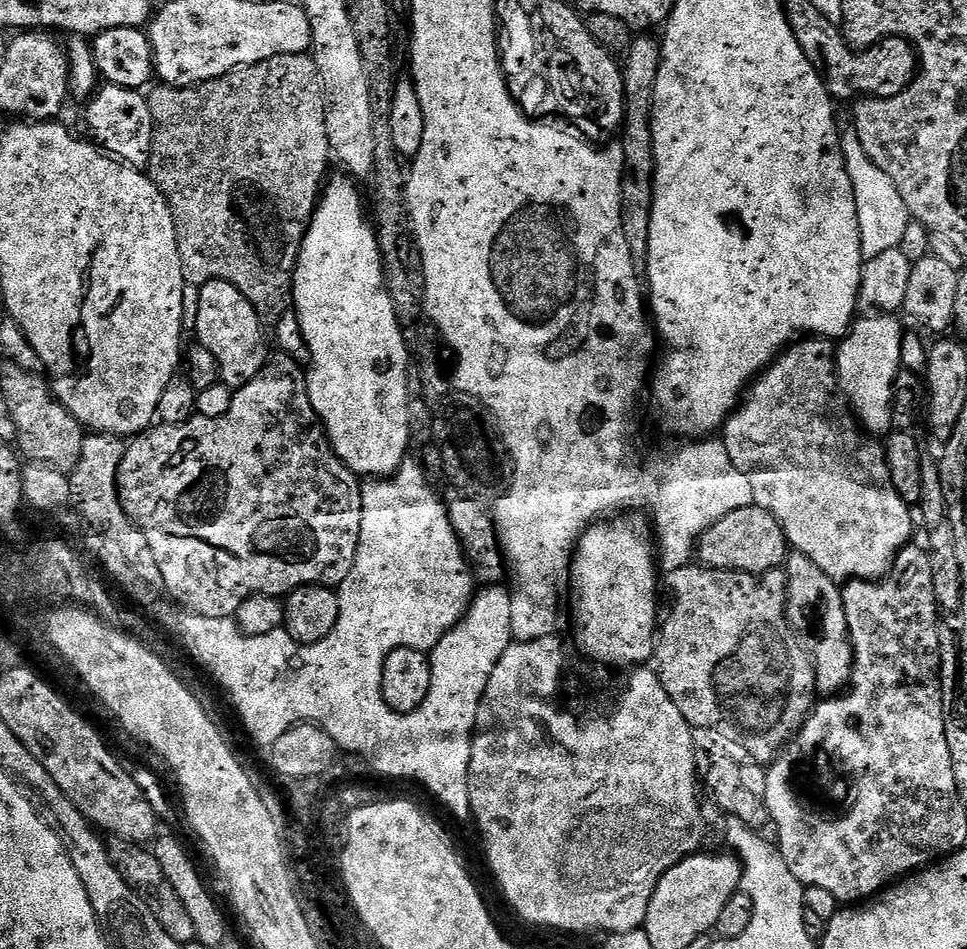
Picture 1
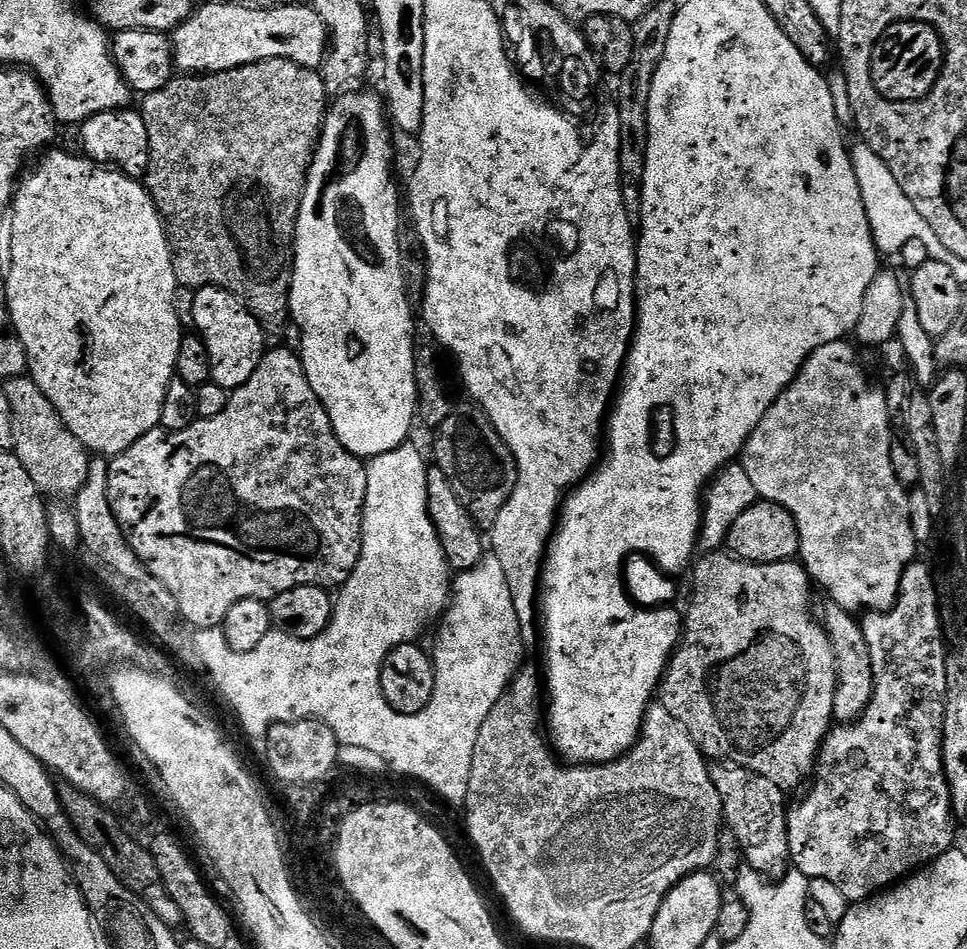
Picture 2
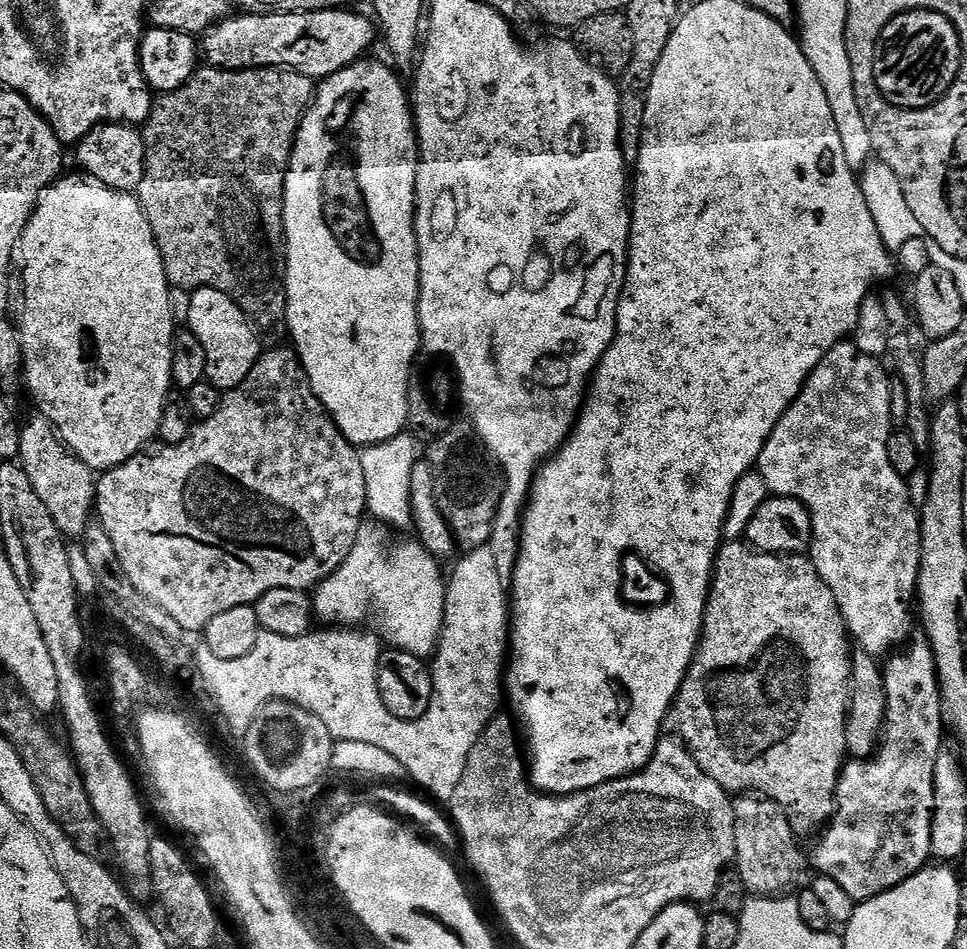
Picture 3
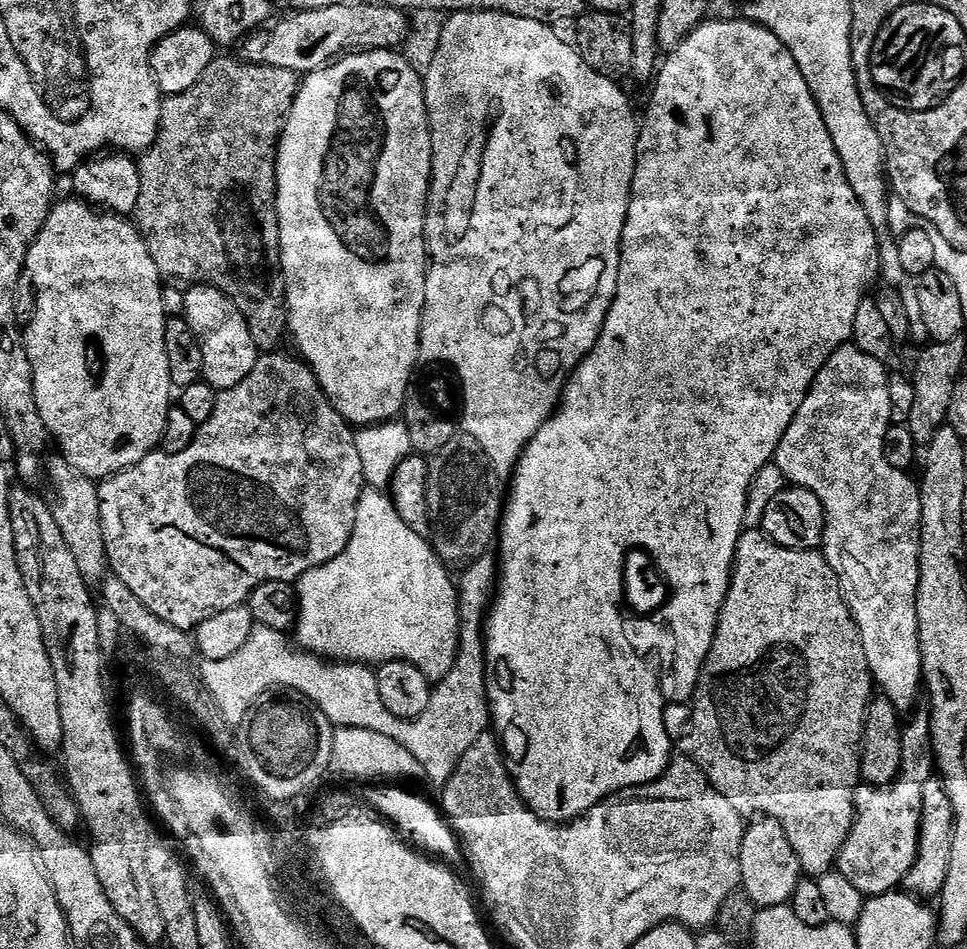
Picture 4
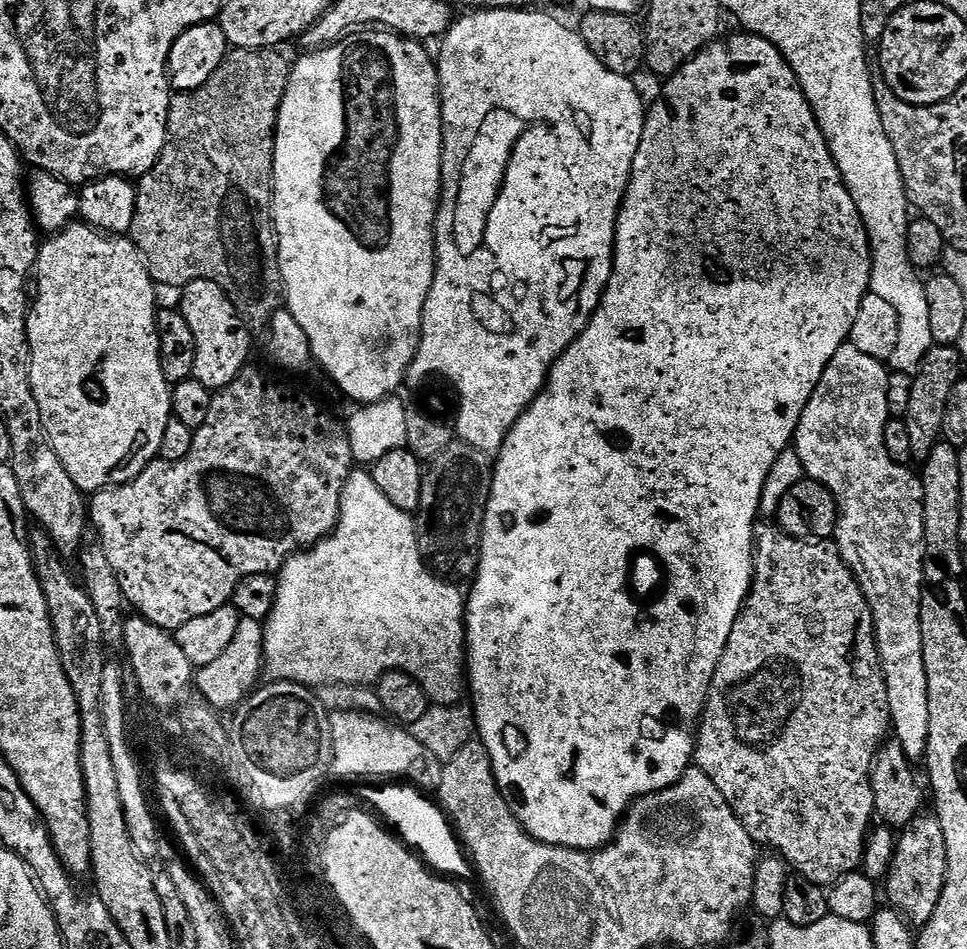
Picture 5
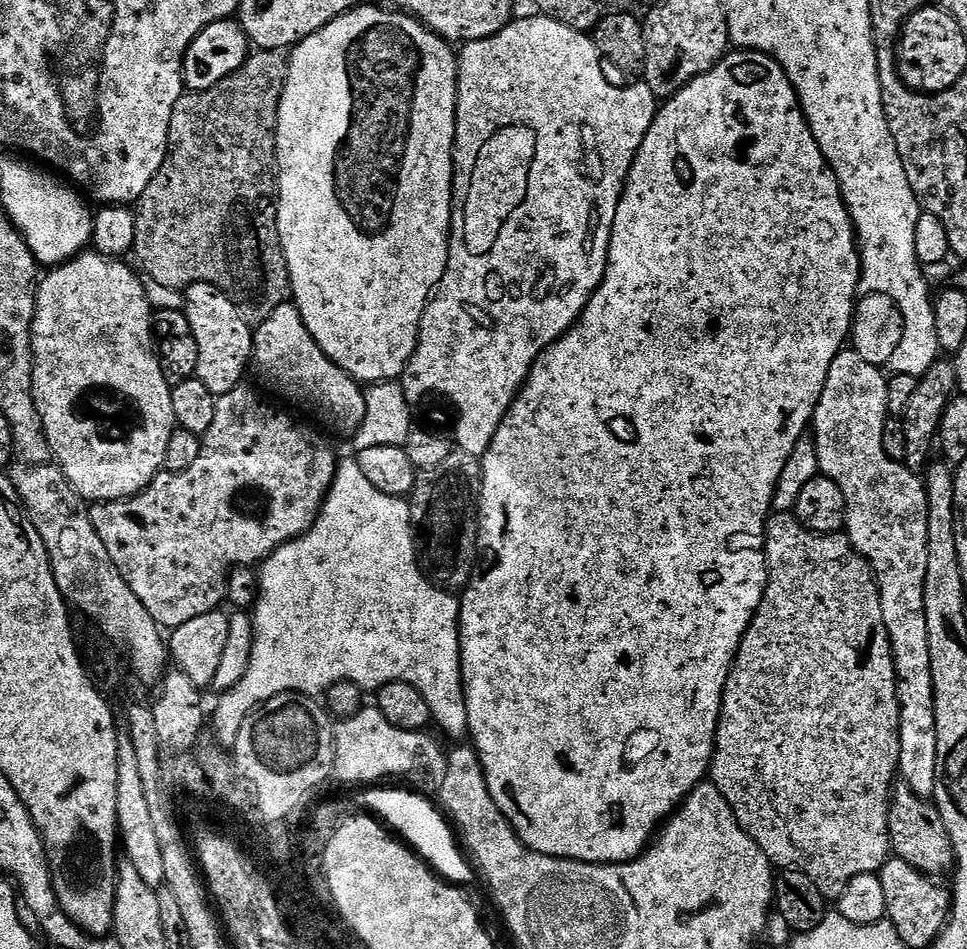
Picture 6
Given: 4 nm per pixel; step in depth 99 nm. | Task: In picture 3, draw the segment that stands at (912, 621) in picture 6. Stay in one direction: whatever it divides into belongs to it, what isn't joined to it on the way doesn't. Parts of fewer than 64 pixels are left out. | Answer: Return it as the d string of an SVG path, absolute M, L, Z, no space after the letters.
M855 342L835 344L826 354L826 358L822 358L822 362L818 362L816 369L808 375L804 389L798 394L796 401L788 407L786 414L782 414L778 426L774 426L774 434L770 434L760 455L758 471L766 482L769 493L777 496L795 496L806 506L812 519L810 559L818 570L822 582L830 586L830 594L834 594L844 624L848 627L849 637L871 656L884 658L893 650L899 649L913 631L911 628L912 620L914 624L914 601L917 599L916 583L920 573L920 514L917 505L912 505L912 496L908 493L909 481L900 476L898 470L894 470L894 466L890 466L890 457L886 454L886 442L894 431L891 422L891 379L889 369L883 364L884 369L880 364L883 363L877 357L862 354L862 350L858 350Z

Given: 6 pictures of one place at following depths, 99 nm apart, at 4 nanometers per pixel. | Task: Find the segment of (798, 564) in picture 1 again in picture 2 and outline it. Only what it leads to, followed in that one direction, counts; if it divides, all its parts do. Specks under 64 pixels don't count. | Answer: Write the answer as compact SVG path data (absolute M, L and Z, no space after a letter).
M828 602L818 612L830 638L830 646L836 659L836 693L834 694L834 717L840 724L855 724L870 706L874 694L874 670L870 666L870 646L866 646L866 634L862 634L860 620L842 606Z

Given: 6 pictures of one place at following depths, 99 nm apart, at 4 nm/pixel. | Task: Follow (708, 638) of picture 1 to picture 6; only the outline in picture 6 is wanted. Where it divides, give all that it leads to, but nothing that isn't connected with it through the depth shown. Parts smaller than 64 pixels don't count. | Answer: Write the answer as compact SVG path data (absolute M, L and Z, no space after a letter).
M773 511L769 515L764 525L764 553L766 554L766 562L768 563L766 590L762 594L762 602L758 606L758 610L754 614L750 626L744 631L744 637L736 651L732 669L726 678L724 697L722 698L722 706L720 707L720 717L718 718L718 726L716 727L716 745L712 751L710 780L711 783L716 785L716 789L720 791L722 798L726 798L730 810L734 810L738 822L746 830L748 837L760 847L762 854L766 854L766 858L773 866L780 870L797 868L799 872L806 874L806 878L810 878L810 882L814 882L814 886L818 886L818 890L824 897L839 898L847 884L856 875L879 873L880 868L890 859L890 853L892 852L892 843L890 842L890 834L888 833L888 802L892 799L894 781L897 779L900 770L900 703L898 702L896 663L894 662L894 654L892 653L892 643L890 642L890 634L886 630L886 618L882 618L880 587L876 584L876 574L868 565L868 559L850 543L847 535L840 532L829 532L827 534L823 532L811 532L808 528L801 526L800 521L796 519L792 512Z

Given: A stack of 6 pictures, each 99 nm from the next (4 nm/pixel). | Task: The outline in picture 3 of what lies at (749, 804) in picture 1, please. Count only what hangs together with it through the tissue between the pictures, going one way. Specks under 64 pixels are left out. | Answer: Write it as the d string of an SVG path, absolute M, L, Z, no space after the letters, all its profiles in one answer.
M744 794L733 801L735 810L736 871L741 876L749 893L759 896L779 897L787 893L797 880L802 868L802 854L799 839L790 826L789 818L780 806L768 797Z

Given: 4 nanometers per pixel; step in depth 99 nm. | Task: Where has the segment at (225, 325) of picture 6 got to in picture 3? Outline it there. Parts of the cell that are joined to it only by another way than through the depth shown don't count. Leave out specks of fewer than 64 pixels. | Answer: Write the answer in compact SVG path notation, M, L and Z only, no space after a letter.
M198 288L191 295L190 316L186 327L196 335L198 342L202 342L206 349L206 379L208 383L221 390L236 388L242 382L246 382L250 370L254 370L254 366L260 360L261 337L248 315L229 296L222 294L222 290Z

